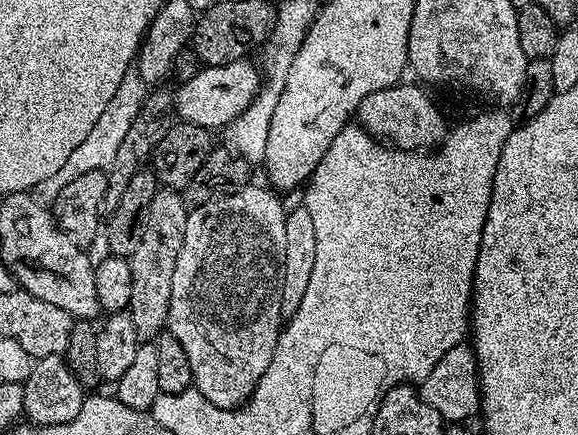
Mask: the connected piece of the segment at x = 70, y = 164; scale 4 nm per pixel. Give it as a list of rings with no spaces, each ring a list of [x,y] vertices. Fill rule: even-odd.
[[[131,70],[120,82],[120,87],[112,96],[104,108],[103,115],[96,120],[95,127],[85,136],[83,143],[79,145],[65,160],[64,164],[56,170],[55,175],[48,176],[47,180],[42,180],[36,188],[37,197],[41,201],[53,202],[58,198],[65,185],[76,180],[77,176],[82,176],[85,172],[107,171],[111,164],[115,162],[117,149],[120,148],[121,141],[128,134],[128,130],[135,123],[136,116],[139,115],[148,93],[148,84],[143,80],[136,70]]]

